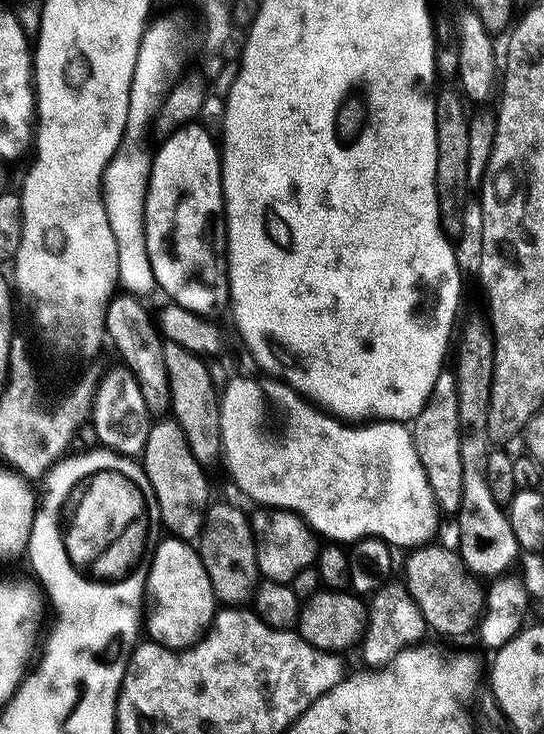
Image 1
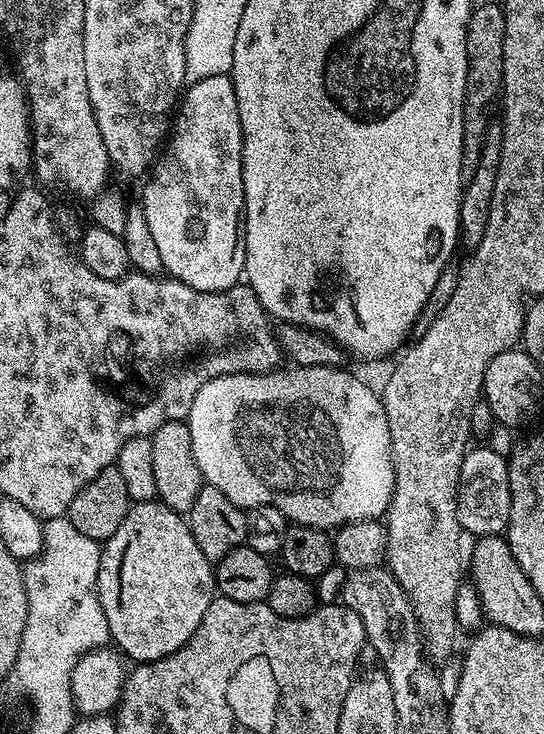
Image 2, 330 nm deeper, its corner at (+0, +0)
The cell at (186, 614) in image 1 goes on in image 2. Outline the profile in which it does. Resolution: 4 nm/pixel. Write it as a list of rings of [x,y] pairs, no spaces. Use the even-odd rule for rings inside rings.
[[[146,500],[133,503],[129,507],[122,526],[118,526],[118,530],[114,530],[114,534],[108,540],[103,541],[100,553],[100,569],[96,579],[96,593],[100,599],[102,610],[106,614],[109,637],[114,641],[114,644],[116,640],[117,645],[115,644],[115,647],[125,657],[128,655],[132,662],[147,662],[150,660],[161,660],[164,656],[172,656],[190,639],[194,634],[194,630],[198,630],[198,626],[202,622],[202,614],[206,614],[206,606],[210,606],[210,602],[217,595],[216,577],[213,565],[204,557],[202,550],[198,550],[198,542],[194,542],[194,538],[188,529],[187,519],[181,513],[170,510],[166,505],[156,500]]]

